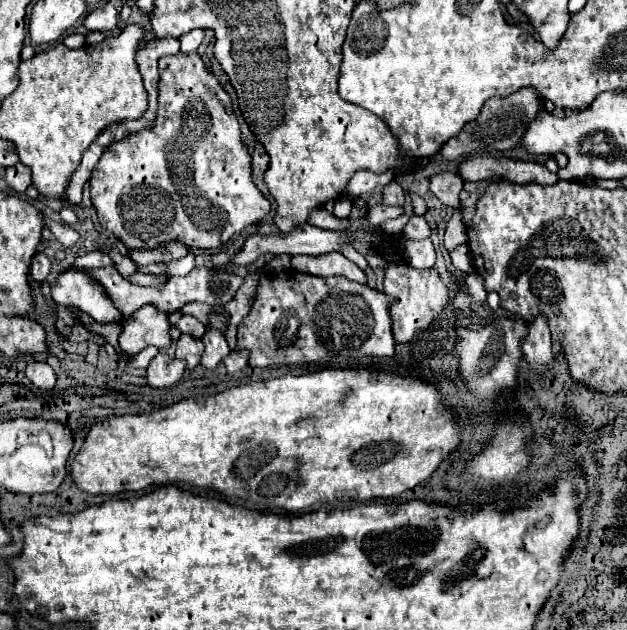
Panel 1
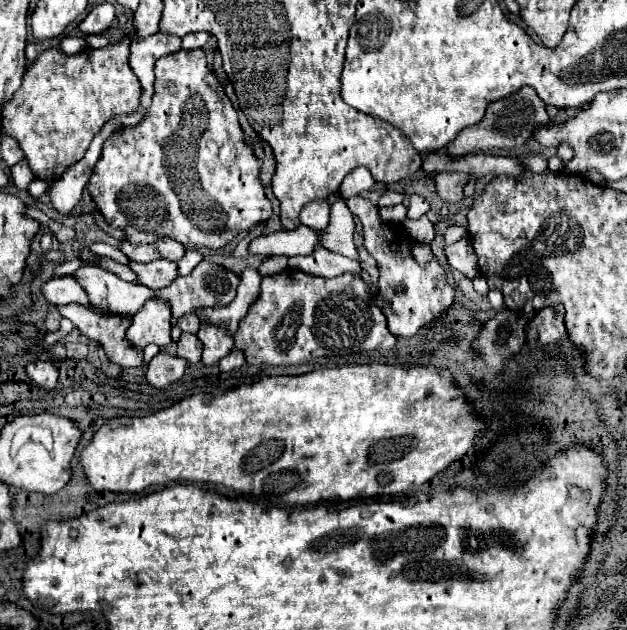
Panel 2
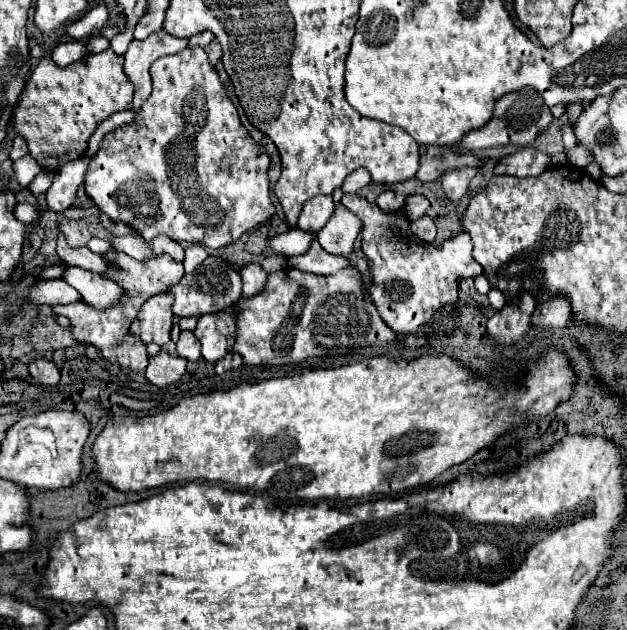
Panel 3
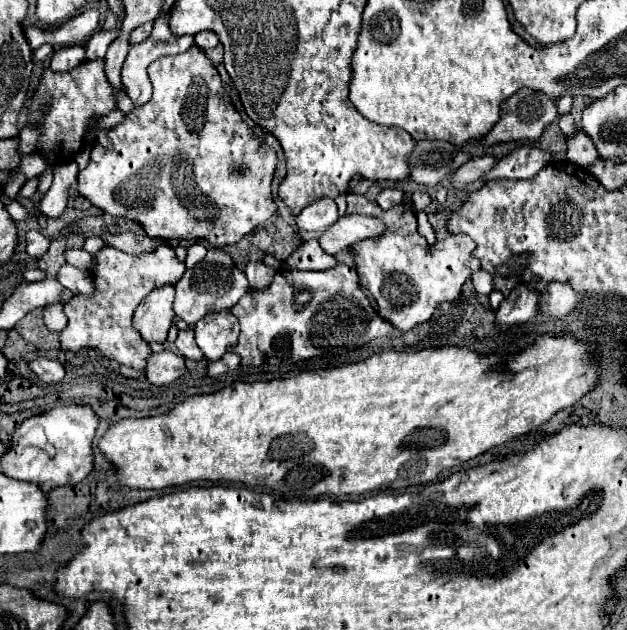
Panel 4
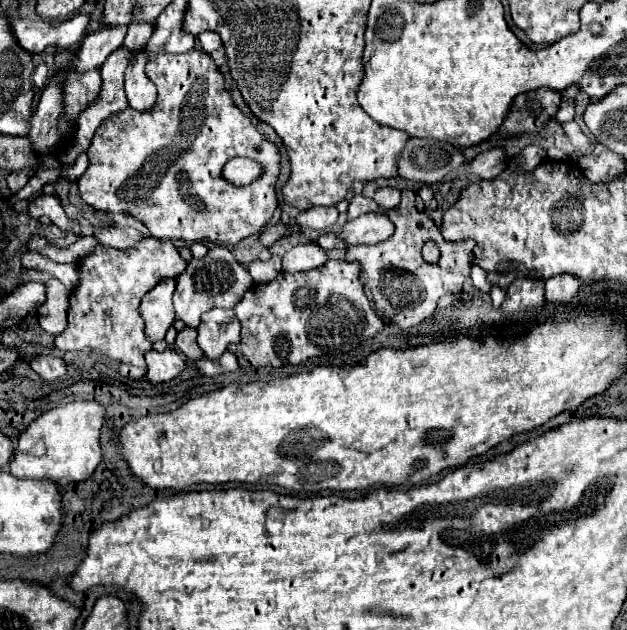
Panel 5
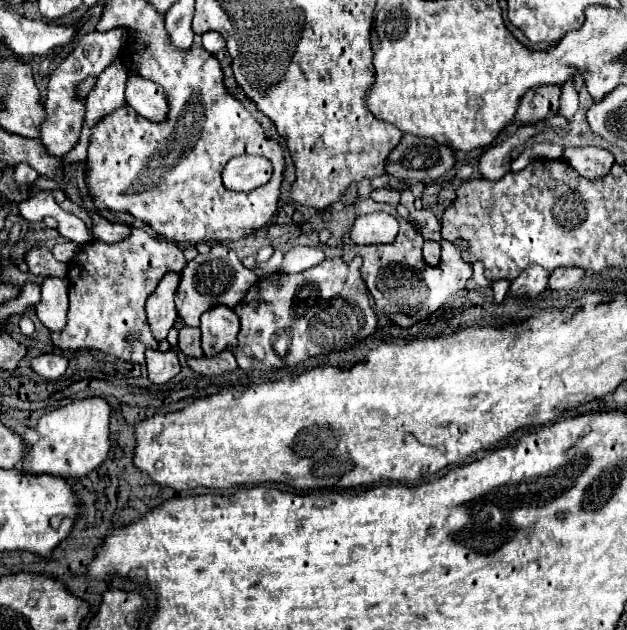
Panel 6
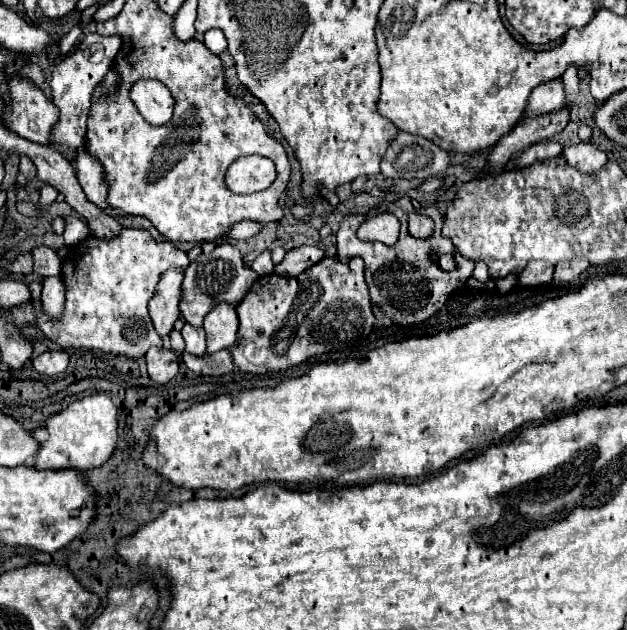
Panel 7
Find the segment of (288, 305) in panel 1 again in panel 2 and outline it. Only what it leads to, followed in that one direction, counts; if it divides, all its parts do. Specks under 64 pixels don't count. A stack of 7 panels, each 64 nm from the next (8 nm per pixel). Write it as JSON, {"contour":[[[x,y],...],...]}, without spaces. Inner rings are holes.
{"contour":[[[296,270],[262,278],[260,296],[242,318],[234,336],[234,346],[244,352],[248,364],[270,366],[270,374],[276,376],[362,364],[370,352],[392,350],[394,344],[396,338],[388,330],[376,296],[360,276],[320,278]]]}

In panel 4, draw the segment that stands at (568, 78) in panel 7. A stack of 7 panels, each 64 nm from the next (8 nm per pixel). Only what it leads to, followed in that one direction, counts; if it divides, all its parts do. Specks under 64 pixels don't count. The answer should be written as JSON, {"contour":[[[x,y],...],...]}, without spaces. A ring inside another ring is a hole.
{"contour":[[[570,114],[560,116],[560,118],[558,118],[558,126],[560,126],[562,134],[566,136],[566,140],[572,138],[572,136],[576,136],[576,132],[578,132],[578,126],[576,126],[576,122],[574,122],[574,118],[572,118]]]}

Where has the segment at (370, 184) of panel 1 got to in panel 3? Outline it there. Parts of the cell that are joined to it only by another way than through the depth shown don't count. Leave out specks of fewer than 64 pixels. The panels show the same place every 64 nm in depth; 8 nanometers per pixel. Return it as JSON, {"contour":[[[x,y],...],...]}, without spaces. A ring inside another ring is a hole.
{"contour":[[[358,168],[346,176],[344,184],[342,184],[342,192],[344,194],[358,194],[362,188],[366,188],[372,182],[371,177],[368,176],[366,168]]]}

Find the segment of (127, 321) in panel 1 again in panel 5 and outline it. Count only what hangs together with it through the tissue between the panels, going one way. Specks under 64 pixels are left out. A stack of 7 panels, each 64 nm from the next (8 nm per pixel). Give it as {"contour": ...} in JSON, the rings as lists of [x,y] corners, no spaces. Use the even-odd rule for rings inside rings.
{"contour":[[[162,280],[158,286],[154,286],[140,304],[140,316],[144,320],[144,332],[146,336],[156,342],[164,340],[168,328],[176,320],[174,308],[172,308],[172,294],[174,294],[174,280]]]}

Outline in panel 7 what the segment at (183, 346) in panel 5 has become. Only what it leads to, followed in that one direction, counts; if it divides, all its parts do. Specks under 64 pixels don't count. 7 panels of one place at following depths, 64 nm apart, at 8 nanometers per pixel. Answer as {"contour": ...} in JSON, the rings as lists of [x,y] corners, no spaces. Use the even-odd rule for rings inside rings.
{"contour":[[[184,324],[182,328],[182,336],[186,342],[186,352],[194,354],[194,356],[204,356],[206,354],[206,334],[204,328],[194,328],[190,324]]]}

